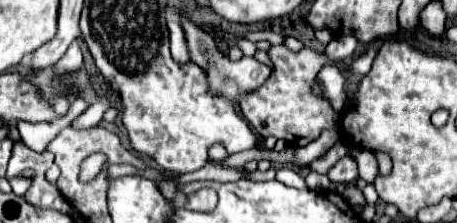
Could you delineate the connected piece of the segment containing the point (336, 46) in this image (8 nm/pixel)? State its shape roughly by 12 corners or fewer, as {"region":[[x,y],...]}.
{"region":[[332,38],[326,54],[272,46],[274,72],[242,96],[262,138],[310,144],[340,116],[310,86],[324,64],[358,42]]}

